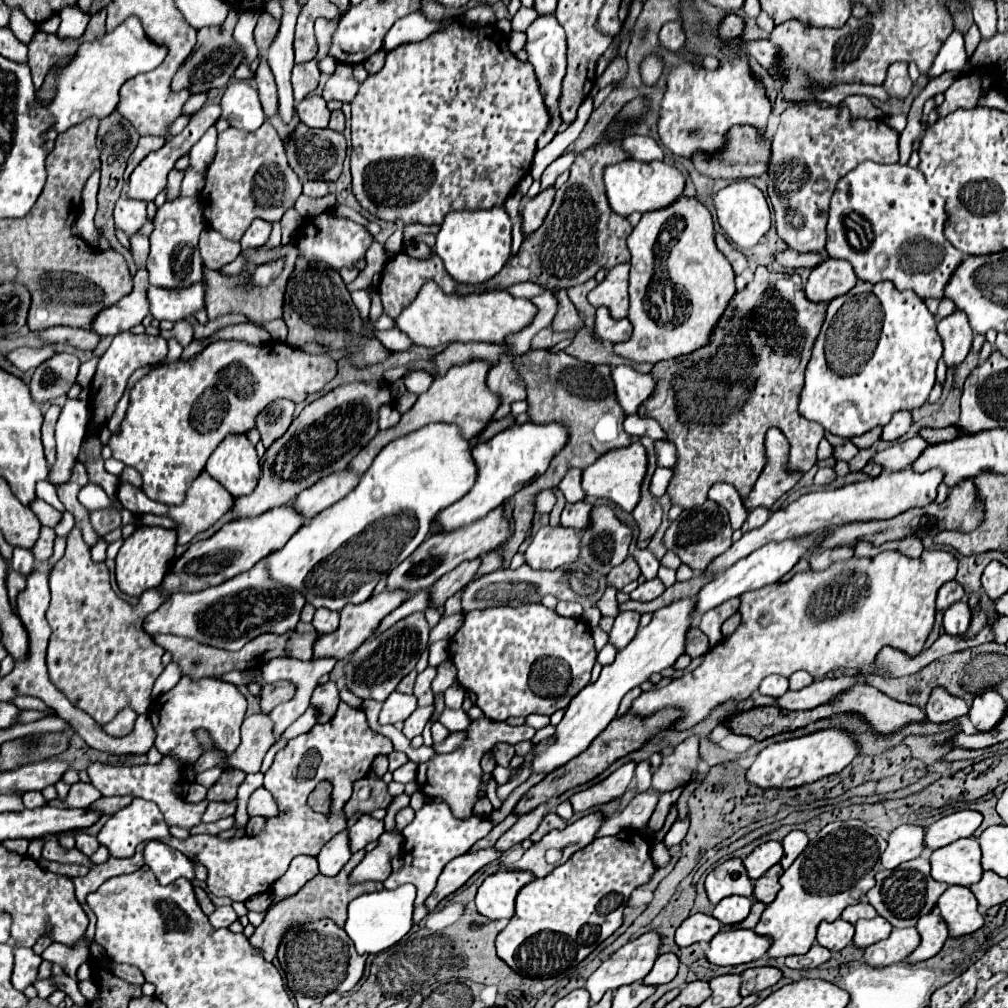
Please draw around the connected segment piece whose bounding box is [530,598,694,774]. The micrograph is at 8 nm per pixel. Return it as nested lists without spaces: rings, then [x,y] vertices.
[[[694,598],[678,600],[666,608],[656,610],[652,622],[636,632],[632,642],[616,654],[616,660],[612,664],[602,668],[600,678],[588,684],[586,688],[582,688],[570,700],[564,718],[556,726],[556,734],[548,740],[542,740],[534,748],[534,758],[530,764],[530,770],[534,774],[548,774],[564,766],[578,754],[582,754],[590,746],[590,742],[616,718],[620,700],[628,690],[644,684],[646,680],[650,680],[652,674],[670,668],[678,660],[678,656],[684,654],[684,636],[686,636],[686,630],[692,626],[690,606],[694,606]]]

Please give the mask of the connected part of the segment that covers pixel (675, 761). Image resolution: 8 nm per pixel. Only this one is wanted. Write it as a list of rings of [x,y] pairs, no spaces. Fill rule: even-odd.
[[[690,736],[676,746],[670,756],[664,756],[658,772],[652,776],[652,786],[656,790],[674,790],[676,786],[690,780],[694,770],[698,770],[698,736]]]

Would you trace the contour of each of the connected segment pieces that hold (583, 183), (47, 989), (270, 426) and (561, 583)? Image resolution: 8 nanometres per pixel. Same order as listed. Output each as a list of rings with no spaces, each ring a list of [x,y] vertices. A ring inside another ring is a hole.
[[[618,142],[596,144],[580,152],[570,168],[568,182],[556,190],[554,204],[542,226],[524,238],[520,250],[494,278],[482,282],[482,290],[504,290],[520,282],[536,282],[548,290],[572,288],[594,278],[600,268],[610,270],[616,264],[628,262],[630,250],[626,246],[626,238],[630,236],[632,226],[624,216],[610,210],[602,190],[604,168],[626,158],[628,154]]]
[[[48,976],[48,978],[44,978],[44,980],[36,980],[36,982],[34,982],[34,988],[38,990],[38,996],[40,996],[40,998],[48,998],[48,996],[56,990],[54,978]]]
[[[280,398],[280,400],[274,400],[272,404],[268,404],[256,416],[256,428],[258,428],[266,448],[270,446],[270,442],[274,442],[274,438],[280,438],[288,430],[290,422],[292,422],[292,414],[294,414],[294,402]]]
[[[576,560],[570,566],[562,566],[556,570],[534,570],[528,564],[522,564],[520,568],[500,568],[490,574],[484,574],[480,578],[474,578],[460,590],[460,600],[464,612],[476,610],[476,608],[490,608],[490,606],[524,606],[532,602],[540,602],[546,594],[556,596],[558,600],[578,602],[582,606],[596,604],[606,590],[604,574],[590,570],[582,560]]]

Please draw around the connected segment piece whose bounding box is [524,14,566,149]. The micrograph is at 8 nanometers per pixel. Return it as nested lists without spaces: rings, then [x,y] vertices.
[[[544,14],[538,16],[532,26],[528,26],[526,30],[528,34],[528,42],[526,42],[526,52],[528,52],[528,62],[534,66],[536,74],[538,74],[538,82],[542,82],[542,92],[546,94],[546,106],[550,106],[550,112],[554,114],[554,122],[550,124],[550,130],[546,130],[546,134],[542,134],[542,138],[537,141],[537,149],[542,149],[558,132],[560,126],[560,116],[558,116],[558,94],[560,94],[560,84],[566,72],[566,36],[562,32],[562,26],[558,24],[558,20],[554,18],[554,14]]]

